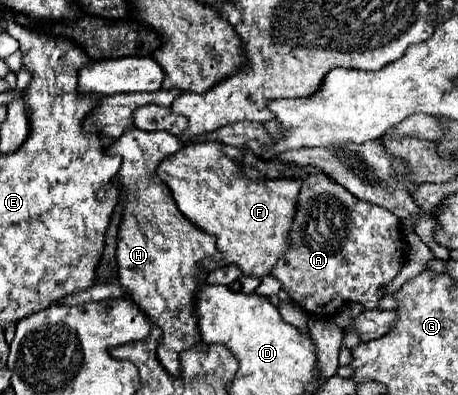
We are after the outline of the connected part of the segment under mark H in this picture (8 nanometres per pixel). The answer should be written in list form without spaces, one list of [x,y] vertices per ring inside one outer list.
[[[130,128],[108,148],[110,154],[122,156],[122,168],[118,172],[118,182],[120,182],[120,190],[124,190],[126,194],[126,204],[122,210],[122,224],[118,232],[118,248],[116,248],[118,282],[130,294],[130,298],[140,306],[140,310],[144,310],[146,316],[162,330],[162,342],[158,346],[158,360],[170,376],[182,374],[180,354],[202,342],[200,330],[198,330],[198,314],[194,310],[196,310],[196,294],[200,292],[200,286],[206,282],[208,272],[204,270],[200,260],[210,258],[216,252],[216,238],[200,232],[196,226],[192,226],[182,216],[182,212],[178,210],[172,198],[170,188],[164,184],[164,180],[156,176],[160,162],[166,160],[170,154],[176,154],[180,148],[182,144],[170,132],[142,132],[138,128]]]

